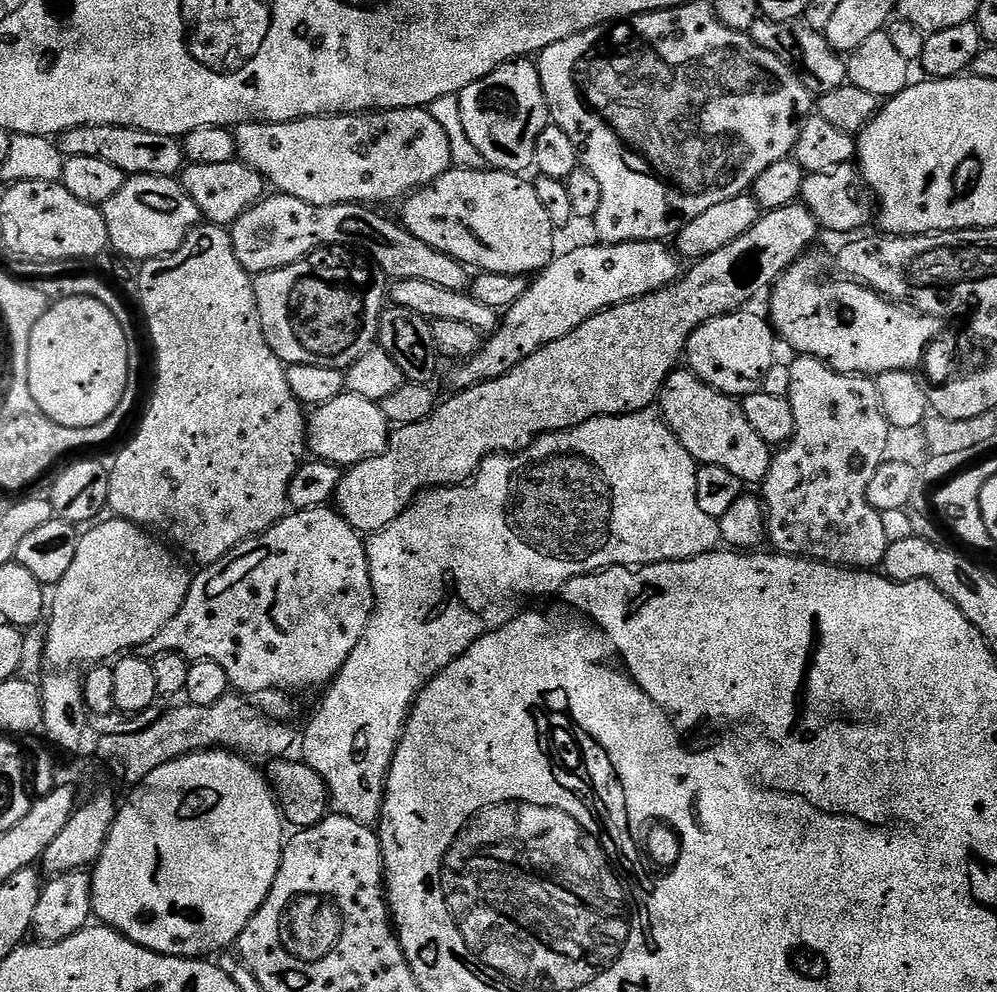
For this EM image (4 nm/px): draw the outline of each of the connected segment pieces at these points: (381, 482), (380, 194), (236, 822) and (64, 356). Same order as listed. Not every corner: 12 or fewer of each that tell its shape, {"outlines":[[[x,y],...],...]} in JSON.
{"outlines":[[[765,211],[675,284],[594,314],[397,427],[341,475],[381,532],[422,490],[595,416],[651,409],[693,330],[811,249]],[[427,107],[241,124],[277,193],[381,206],[453,167]],[[231,750],[158,766],[92,916],[163,956],[235,945],[286,821]],[[102,302],[49,303],[26,363],[38,410],[95,430],[129,391]]]}

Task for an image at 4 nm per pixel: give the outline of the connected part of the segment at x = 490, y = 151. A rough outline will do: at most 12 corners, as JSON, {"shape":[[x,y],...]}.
{"shape":[[531,59],[458,95],[485,165],[523,173],[550,117]]}

